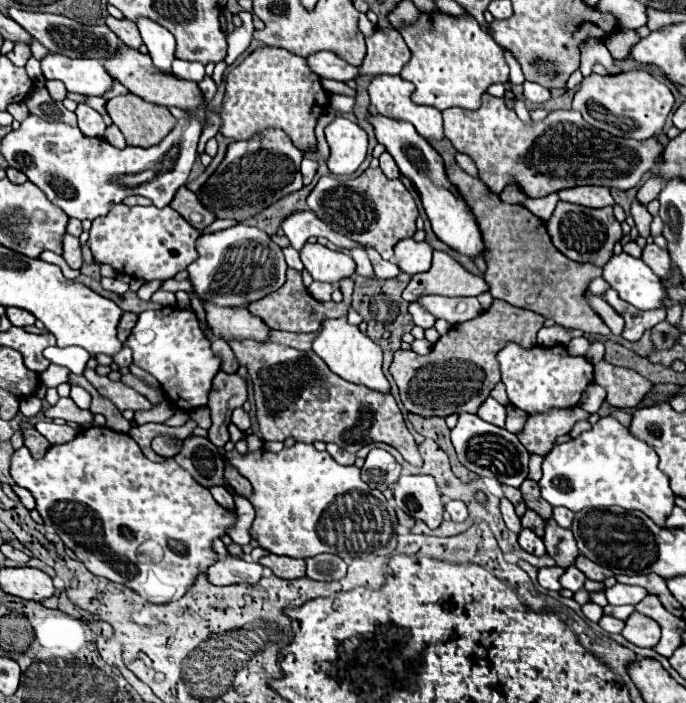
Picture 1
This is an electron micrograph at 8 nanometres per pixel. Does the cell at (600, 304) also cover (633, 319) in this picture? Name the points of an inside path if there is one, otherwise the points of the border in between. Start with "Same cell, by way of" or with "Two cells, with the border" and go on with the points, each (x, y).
Two cells, with the border (603, 297), (624, 318), (625, 327), (622, 336)

